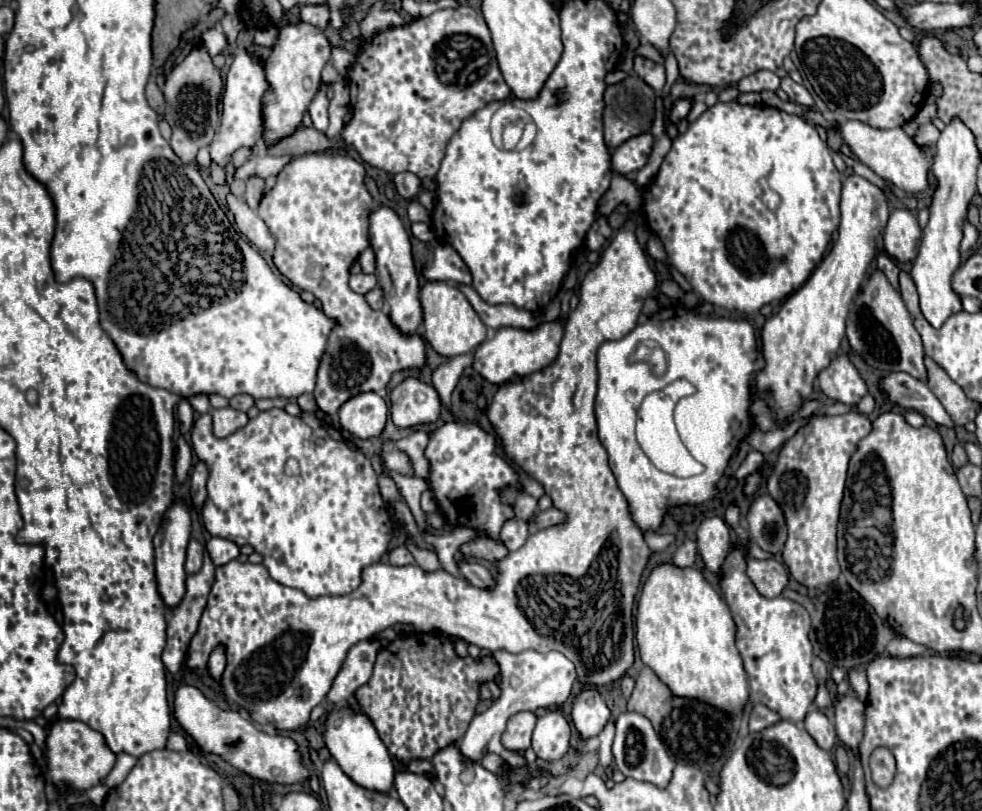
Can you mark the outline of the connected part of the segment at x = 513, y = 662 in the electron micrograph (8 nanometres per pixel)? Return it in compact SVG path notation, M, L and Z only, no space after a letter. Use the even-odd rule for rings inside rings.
M482 650L481 653L493 655L501 665L501 697L494 701L485 713L479 713L473 717L467 733L459 741L459 751L463 757L467 757L475 763L481 763L481 757L486 753L496 753L514 768L526 768L527 763L521 755L515 755L515 753L509 753L503 749L501 735L505 731L511 715L515 715L519 711L535 711L537 707L563 705L563 701L569 697L573 681L575 681L573 663L559 651L549 651L549 653L523 651L523 653L513 655L507 651Z

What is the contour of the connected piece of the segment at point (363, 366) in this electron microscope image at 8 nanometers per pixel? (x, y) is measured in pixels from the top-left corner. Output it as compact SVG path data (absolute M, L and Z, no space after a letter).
M317 151L295 157L277 175L277 183L269 195L263 197L259 205L259 217L269 227L275 237L273 263L283 277L287 277L295 287L311 291L323 305L323 313L335 321L327 337L327 347L317 369L315 401L329 413L337 415L339 407L353 395L363 391L383 391L389 383L393 371L401 369L421 369L425 365L425 343L419 335L401 335L389 321L385 311L375 311L367 305L363 295L357 295L349 287L349 267L359 257L363 249L369 247L369 211L373 209L373 199L363 183L365 169L351 155Z

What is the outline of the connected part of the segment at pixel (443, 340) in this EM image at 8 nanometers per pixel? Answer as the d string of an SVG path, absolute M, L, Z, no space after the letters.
M427 281L421 289L421 305L425 339L437 353L445 357L465 355L473 351L487 335L487 327L483 325L467 297L457 289L453 281Z

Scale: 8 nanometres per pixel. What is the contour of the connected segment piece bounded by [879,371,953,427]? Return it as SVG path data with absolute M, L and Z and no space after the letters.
M891 371L887 377L883 377L879 381L879 389L883 393L887 393L887 397L905 407L905 409L913 409L923 413L925 417L931 417L935 423L945 425L945 427L953 427L947 411L943 409L943 405L939 403L939 399L929 391L929 387L919 381L913 379L913 375L903 373L903 371Z

